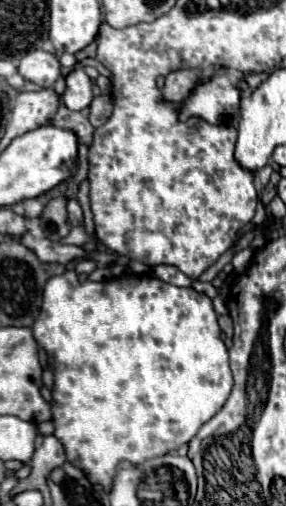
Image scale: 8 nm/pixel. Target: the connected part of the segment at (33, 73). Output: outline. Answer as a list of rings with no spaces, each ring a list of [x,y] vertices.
[[[38,49],[22,57],[18,73],[38,87],[52,87],[54,81],[60,77],[60,63],[52,53]]]

